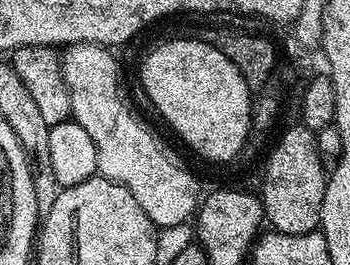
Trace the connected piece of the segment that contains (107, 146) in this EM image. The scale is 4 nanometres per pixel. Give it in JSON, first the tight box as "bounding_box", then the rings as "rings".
{"bounding_box":[62,44,200,229],"rings":[[[69,44],[62,53],[63,81],[69,90],[70,119],[85,128],[96,147],[98,175],[117,182],[137,198],[156,229],[188,223],[200,203],[195,176],[159,136],[154,136],[123,101],[119,89],[119,64],[110,47],[101,44]]]}

